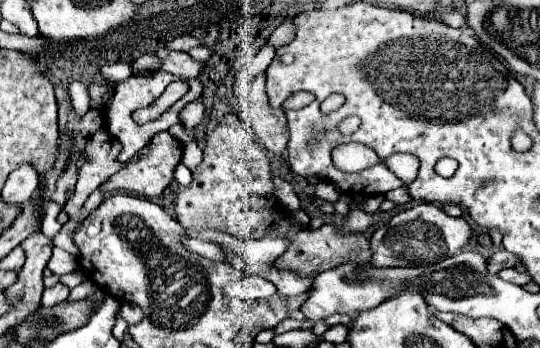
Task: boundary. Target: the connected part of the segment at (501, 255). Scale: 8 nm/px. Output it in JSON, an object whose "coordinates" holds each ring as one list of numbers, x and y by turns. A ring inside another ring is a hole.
{"coordinates":[[497,250,487,260,487,270,489,270,489,274,499,274,503,268,511,268,517,262,521,262,521,258,517,258,515,254,509,254,507,250]]}

